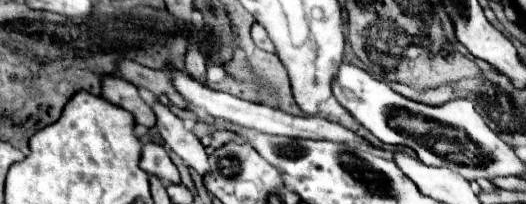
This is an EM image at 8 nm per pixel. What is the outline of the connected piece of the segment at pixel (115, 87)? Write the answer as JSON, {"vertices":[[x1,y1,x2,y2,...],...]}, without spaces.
{"vertices":[[104,75,104,79,102,79,102,97,108,99,110,103,120,105,126,111,130,111,136,117,136,123,146,125,146,127,156,125,154,111,148,107,148,103,144,103,138,89,132,83,124,81,122,77]]}

